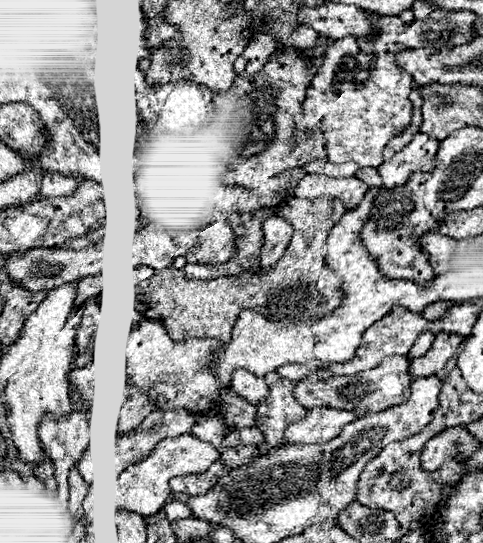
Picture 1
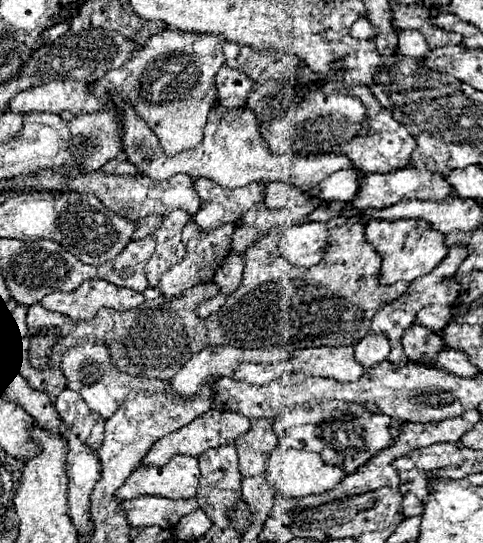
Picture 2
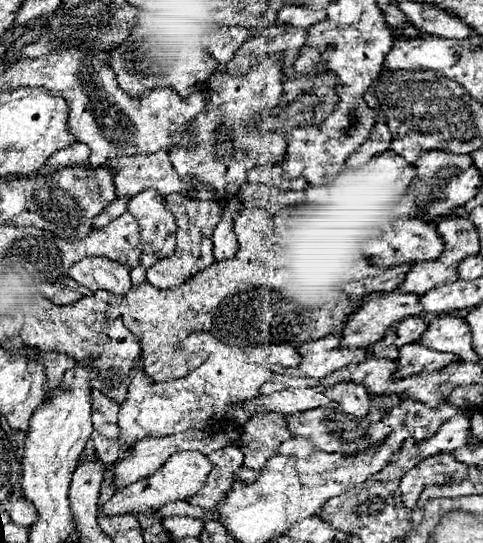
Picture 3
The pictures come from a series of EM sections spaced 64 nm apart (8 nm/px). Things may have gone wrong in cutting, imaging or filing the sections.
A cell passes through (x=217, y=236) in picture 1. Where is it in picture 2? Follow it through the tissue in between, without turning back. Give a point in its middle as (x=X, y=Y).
(x=170, y=249)

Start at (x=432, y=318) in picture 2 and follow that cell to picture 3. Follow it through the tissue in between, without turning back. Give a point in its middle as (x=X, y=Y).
(x=371, y=323)

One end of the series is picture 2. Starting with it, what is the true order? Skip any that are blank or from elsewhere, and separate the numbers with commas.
2, 3, 1

